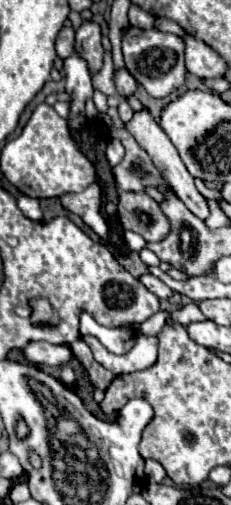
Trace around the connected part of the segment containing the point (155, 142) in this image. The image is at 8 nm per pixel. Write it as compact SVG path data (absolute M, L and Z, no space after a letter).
M144 108L140 112L134 112L134 118L130 122L126 122L126 130L136 138L136 142L140 144L142 150L146 150L146 154L150 156L152 164L156 164L156 168L160 168L160 174L164 176L164 180L168 182L168 186L174 190L174 194L188 206L188 210L192 214L196 214L198 218L208 218L208 206L206 206L206 198L196 190L194 178L190 176L190 172L186 170L186 166L182 164L174 144L168 140L168 136L164 134L164 130L158 126L158 122L152 118L152 114Z

